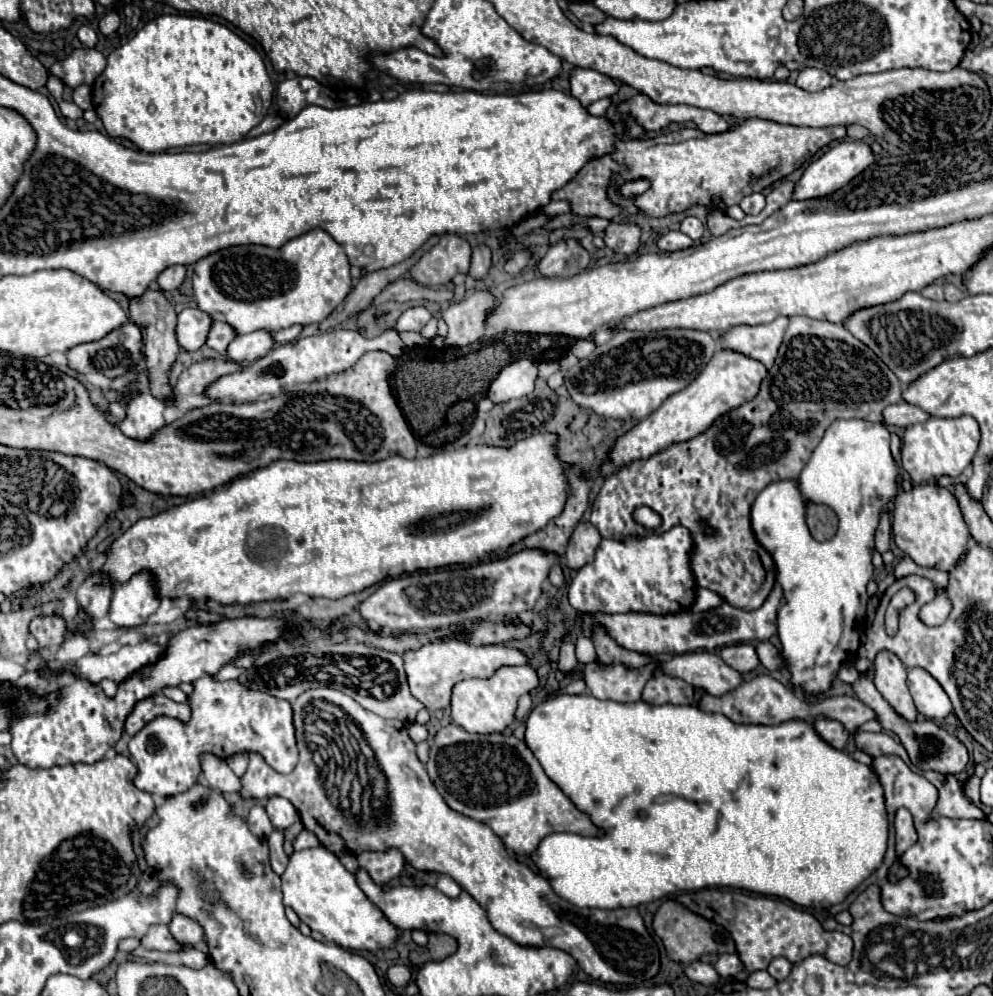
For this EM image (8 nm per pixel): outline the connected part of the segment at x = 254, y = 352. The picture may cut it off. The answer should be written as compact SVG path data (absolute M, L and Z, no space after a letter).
M259 329L247 335L237 335L227 349L227 357L233 361L255 361L267 355L273 349L273 345L275 345L273 333Z

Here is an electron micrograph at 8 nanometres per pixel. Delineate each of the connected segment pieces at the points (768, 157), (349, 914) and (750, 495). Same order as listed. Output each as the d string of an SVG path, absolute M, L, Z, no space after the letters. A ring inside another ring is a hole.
M747 119L743 125L737 125L729 129L727 133L719 135L709 135L697 128L681 128L667 134L658 136L658 140L653 139L653 147L649 147L649 141L619 141L617 151L611 155L605 155L601 159L589 161L575 179L571 179L563 189L555 191L553 199L563 199L571 203L571 211L575 215L587 215L587 217L605 217L613 219L621 215L621 207L611 201L609 189L613 189L613 173L619 173L623 181L635 181L635 179L647 179L649 189L641 195L635 197L635 205L639 211L651 217L665 217L671 213L681 213L687 211L693 205L703 205L711 207L715 197L723 201L723 205L731 207L737 205L743 197L751 193L761 193L765 187L771 187L773 183L785 179L791 175L795 169L799 169L807 159L811 159L819 149L829 145L831 141L843 139L845 137L845 127L793 127L793 125L781 125L775 121L765 121L765 119Z
M321 845L289 855L287 869L281 875L281 891L285 895L285 905L291 907L311 931L319 931L329 943L363 951L391 949L395 945L395 927L385 919L381 909L365 897L355 877L341 865L339 857Z
M791 317L775 365L763 379L759 395L753 401L719 417L705 433L697 435L695 439L673 443L665 451L649 459L635 461L629 467L623 467L619 473L611 475L593 503L591 523L605 539L615 541L623 541L625 537L645 537L653 533L661 535L675 525L683 525L685 529L689 529L693 541L691 571L695 575L697 587L719 593L733 607L747 611L759 609L775 583L775 563L767 549L759 545L751 529L749 513L757 493L761 493L771 481L797 479L807 465L815 445L821 441L825 429L835 419L845 417L877 423L881 421L879 413L887 405L901 401L899 393L901 385L893 371L883 365L883 361L879 361L879 357L875 357L875 353L871 353L867 345L855 341L855 337L851 337L851 333L843 329L843 325L809 317ZM821 403L829 403L829 415L825 409L821 409ZM641 505L649 505L663 517L659 529L643 529L633 521L633 511ZM701 519L707 519L709 525L715 529L711 537L703 535Z

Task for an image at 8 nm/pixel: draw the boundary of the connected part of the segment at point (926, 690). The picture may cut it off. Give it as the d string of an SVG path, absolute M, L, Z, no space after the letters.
M921 667L909 669L907 683L909 683L909 691L915 701L917 711L925 715L927 719L939 721L939 719L945 719L953 711L947 693L937 683L937 679L931 677L925 669Z

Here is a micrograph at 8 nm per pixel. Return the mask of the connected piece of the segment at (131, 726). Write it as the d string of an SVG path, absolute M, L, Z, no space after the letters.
M155 693L151 697L141 699L141 701L135 703L133 711L125 719L125 733L135 735L151 719L155 719L159 715L169 715L169 717L177 717L181 721L187 721L187 717L191 715L191 711L189 711L189 705L175 703L175 701L167 699L163 693Z

